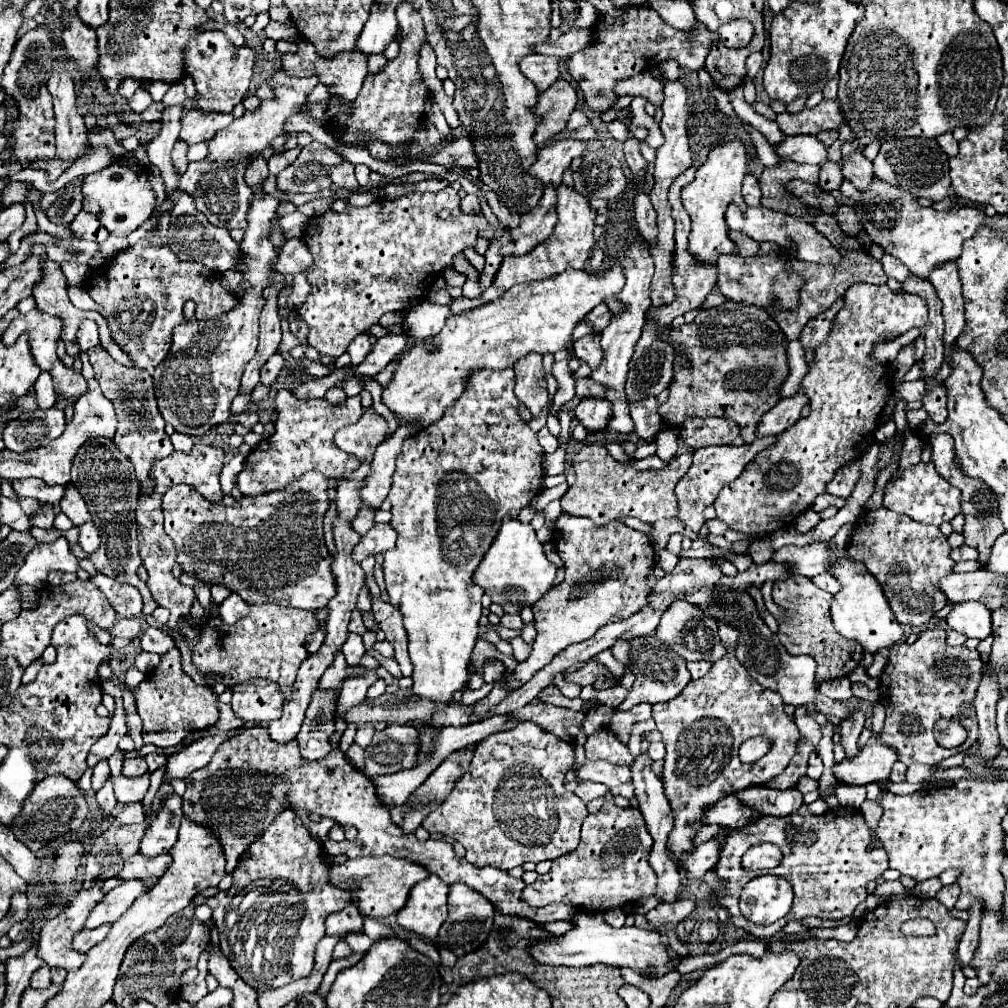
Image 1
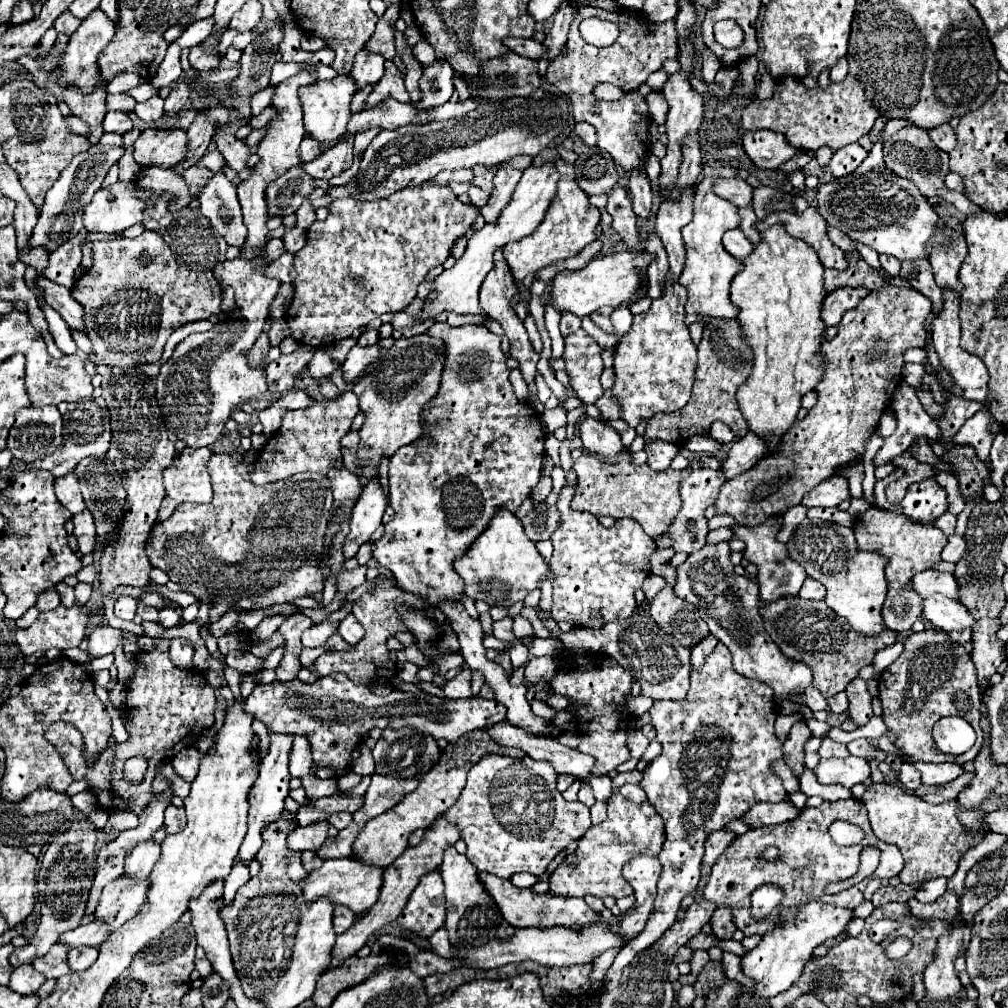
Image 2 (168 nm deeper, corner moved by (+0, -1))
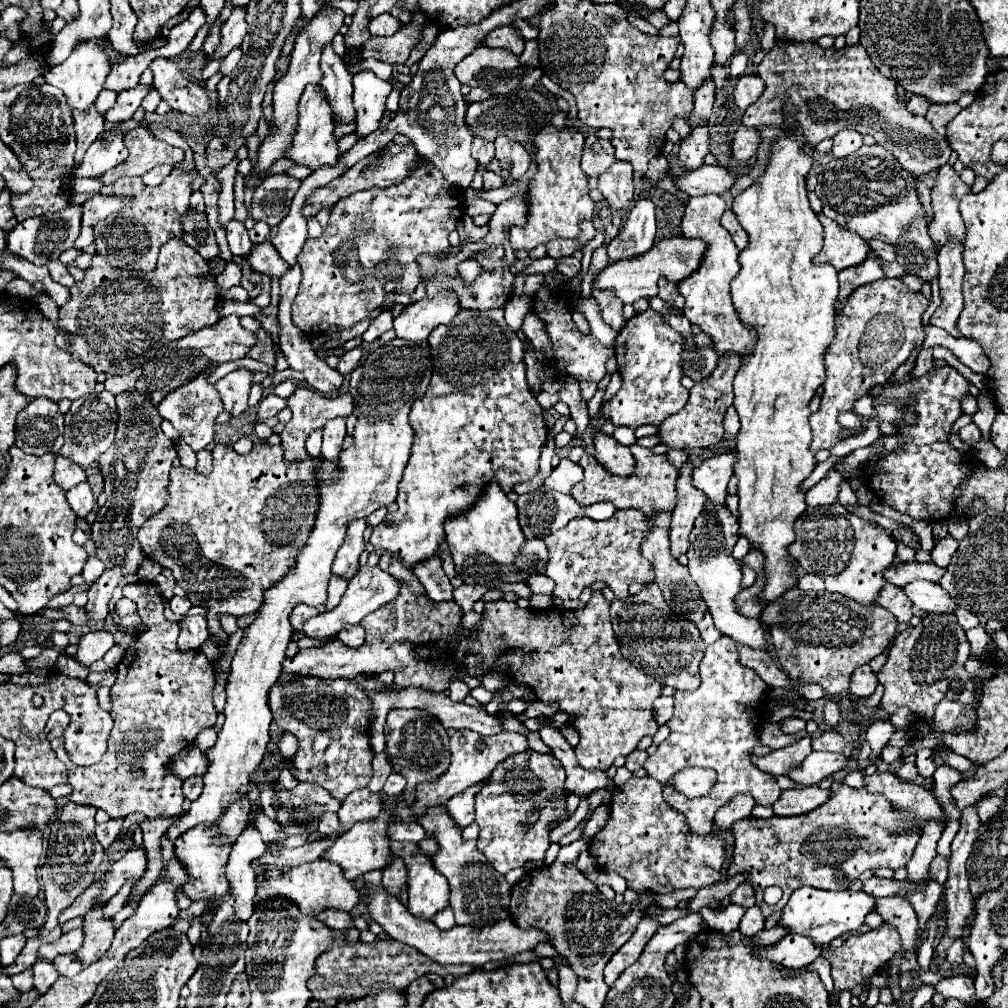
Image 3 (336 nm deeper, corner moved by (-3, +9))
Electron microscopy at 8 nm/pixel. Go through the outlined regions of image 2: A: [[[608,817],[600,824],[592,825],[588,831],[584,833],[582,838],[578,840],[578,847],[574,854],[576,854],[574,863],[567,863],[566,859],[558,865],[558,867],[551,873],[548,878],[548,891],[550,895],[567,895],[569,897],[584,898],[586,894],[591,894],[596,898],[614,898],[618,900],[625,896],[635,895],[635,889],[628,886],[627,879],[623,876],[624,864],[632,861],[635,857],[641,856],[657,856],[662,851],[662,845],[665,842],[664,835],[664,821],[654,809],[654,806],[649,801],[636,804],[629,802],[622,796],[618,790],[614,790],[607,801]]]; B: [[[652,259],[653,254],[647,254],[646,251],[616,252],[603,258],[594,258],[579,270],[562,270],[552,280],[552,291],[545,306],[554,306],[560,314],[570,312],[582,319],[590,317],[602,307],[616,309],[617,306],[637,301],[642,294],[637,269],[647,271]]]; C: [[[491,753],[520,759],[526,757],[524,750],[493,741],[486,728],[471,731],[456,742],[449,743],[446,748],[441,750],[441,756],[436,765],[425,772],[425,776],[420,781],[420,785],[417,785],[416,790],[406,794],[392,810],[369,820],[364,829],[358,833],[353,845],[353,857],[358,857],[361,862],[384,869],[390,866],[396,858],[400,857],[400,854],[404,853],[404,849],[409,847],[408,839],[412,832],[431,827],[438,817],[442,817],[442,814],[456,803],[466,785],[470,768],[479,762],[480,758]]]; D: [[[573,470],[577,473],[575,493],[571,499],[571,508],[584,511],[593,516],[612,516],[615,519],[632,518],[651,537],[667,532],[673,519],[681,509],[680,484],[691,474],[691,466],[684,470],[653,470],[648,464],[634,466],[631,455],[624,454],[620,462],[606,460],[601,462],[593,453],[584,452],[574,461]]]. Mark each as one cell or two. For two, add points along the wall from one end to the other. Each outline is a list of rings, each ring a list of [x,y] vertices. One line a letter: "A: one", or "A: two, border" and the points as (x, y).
A: one
B: one
C: one
D: one

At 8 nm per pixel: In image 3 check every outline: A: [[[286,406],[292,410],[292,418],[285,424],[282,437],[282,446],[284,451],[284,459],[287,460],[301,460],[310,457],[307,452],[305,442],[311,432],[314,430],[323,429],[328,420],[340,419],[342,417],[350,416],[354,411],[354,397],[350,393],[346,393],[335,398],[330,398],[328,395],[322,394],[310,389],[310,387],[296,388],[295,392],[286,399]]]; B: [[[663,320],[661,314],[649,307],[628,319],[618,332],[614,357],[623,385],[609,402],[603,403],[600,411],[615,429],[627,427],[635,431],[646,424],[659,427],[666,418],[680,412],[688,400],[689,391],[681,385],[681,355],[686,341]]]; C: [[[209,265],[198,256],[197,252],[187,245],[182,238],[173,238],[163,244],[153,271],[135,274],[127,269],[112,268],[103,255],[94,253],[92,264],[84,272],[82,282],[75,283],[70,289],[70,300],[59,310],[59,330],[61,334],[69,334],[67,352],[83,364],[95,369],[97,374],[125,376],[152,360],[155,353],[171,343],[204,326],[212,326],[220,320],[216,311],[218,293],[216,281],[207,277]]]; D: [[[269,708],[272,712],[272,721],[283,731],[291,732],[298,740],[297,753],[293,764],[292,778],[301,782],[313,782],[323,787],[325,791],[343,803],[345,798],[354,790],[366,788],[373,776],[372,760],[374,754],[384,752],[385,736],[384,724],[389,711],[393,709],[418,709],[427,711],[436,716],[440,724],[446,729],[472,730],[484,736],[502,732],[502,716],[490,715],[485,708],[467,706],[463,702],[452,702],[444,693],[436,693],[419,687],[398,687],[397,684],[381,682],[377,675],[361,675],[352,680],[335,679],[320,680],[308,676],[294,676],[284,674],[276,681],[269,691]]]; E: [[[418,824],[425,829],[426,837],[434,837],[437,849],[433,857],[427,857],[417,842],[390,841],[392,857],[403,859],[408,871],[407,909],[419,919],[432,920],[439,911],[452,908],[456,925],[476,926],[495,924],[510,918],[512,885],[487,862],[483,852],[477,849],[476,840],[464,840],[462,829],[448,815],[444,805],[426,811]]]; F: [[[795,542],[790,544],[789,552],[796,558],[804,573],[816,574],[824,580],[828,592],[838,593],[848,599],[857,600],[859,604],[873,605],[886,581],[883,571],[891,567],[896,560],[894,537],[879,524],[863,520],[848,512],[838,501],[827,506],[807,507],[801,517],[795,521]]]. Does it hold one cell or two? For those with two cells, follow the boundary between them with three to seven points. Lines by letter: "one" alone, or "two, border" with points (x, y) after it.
A: one
B: one
C: one
D: two, border (354, 679), (353, 681), (365, 691), (370, 700), (369, 743), (375, 753)
E: two, border (431, 857), (432, 865), (446, 879), (449, 886), (450, 906)
F: one

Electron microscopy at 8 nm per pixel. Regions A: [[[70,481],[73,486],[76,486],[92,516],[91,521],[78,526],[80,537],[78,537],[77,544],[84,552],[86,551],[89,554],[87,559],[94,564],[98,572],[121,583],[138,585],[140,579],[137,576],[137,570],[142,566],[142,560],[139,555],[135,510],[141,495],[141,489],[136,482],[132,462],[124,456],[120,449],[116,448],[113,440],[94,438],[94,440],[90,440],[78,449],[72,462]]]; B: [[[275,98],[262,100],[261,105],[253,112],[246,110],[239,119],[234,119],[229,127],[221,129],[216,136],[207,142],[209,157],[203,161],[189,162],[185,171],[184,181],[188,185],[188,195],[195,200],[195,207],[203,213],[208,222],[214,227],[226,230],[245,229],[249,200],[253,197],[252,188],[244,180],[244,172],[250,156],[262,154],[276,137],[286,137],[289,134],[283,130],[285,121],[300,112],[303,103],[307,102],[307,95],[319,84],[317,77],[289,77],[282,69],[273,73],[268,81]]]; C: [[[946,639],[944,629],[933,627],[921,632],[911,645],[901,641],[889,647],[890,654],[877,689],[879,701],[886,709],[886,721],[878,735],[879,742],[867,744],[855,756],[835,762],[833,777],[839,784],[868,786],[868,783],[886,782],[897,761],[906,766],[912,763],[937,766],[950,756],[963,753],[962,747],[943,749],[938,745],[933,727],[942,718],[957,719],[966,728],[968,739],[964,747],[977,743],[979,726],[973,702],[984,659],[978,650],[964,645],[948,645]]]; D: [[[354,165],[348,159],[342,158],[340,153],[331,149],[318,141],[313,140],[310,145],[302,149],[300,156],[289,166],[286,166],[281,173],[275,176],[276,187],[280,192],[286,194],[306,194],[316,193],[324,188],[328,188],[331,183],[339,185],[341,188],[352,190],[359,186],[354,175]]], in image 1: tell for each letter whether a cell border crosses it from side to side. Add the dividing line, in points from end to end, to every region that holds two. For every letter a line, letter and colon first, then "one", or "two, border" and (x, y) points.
A: two, border (90, 521), (97, 529), (100, 543), (89, 554)
B: one
C: two, border (879, 742), (885, 743), (895, 753), (898, 760)
D: two, border (342, 159), (327, 171), (328, 179), (331, 182)

